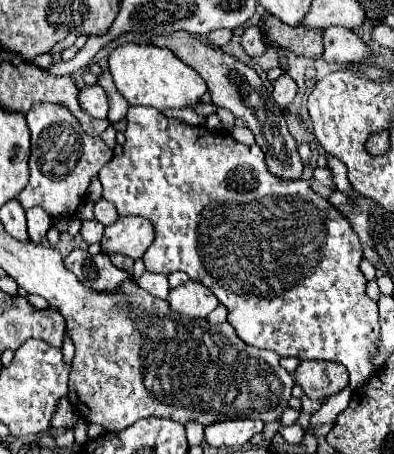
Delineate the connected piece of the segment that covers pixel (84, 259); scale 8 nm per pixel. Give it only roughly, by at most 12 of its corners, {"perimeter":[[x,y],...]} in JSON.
{"perimeter":[[73,249],[63,259],[83,285],[101,293],[129,279],[105,253]]}

